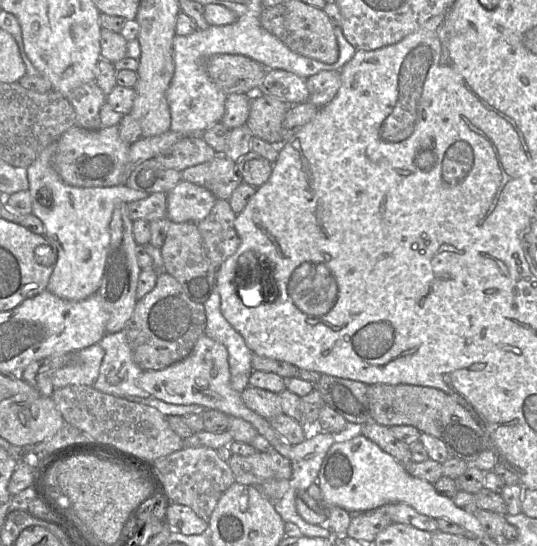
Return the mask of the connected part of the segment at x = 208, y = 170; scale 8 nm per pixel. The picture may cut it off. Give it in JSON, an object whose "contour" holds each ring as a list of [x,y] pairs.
{"contour":[[[216,155],[213,159],[188,167],[181,171],[181,180],[200,185],[211,191],[217,199],[228,200],[235,188],[243,182],[236,162],[224,155]]]}

